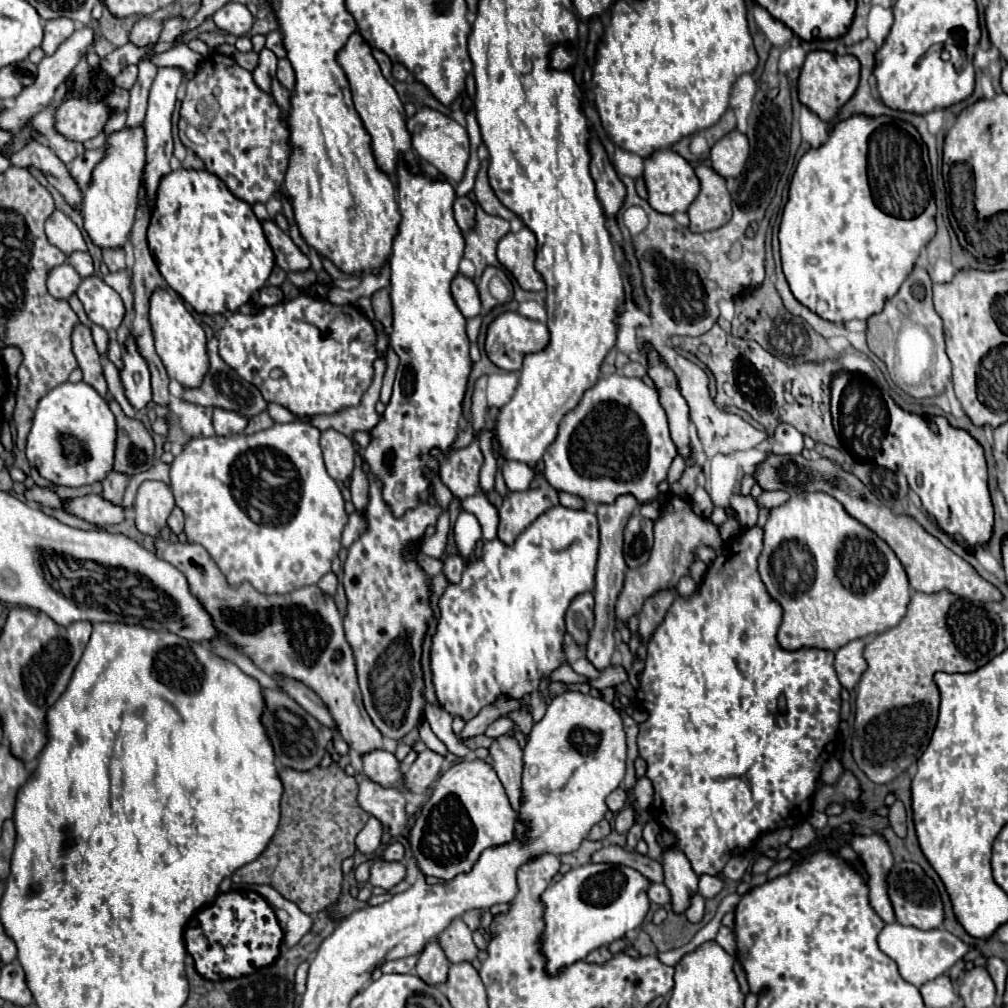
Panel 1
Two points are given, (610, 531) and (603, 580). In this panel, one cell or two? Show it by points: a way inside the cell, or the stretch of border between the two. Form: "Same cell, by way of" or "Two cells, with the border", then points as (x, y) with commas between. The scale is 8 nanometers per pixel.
Same cell, by way of (608, 556)

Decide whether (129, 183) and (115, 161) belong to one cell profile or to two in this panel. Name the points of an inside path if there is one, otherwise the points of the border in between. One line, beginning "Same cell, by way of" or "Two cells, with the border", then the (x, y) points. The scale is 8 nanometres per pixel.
Same cell, by way of (128, 177)

